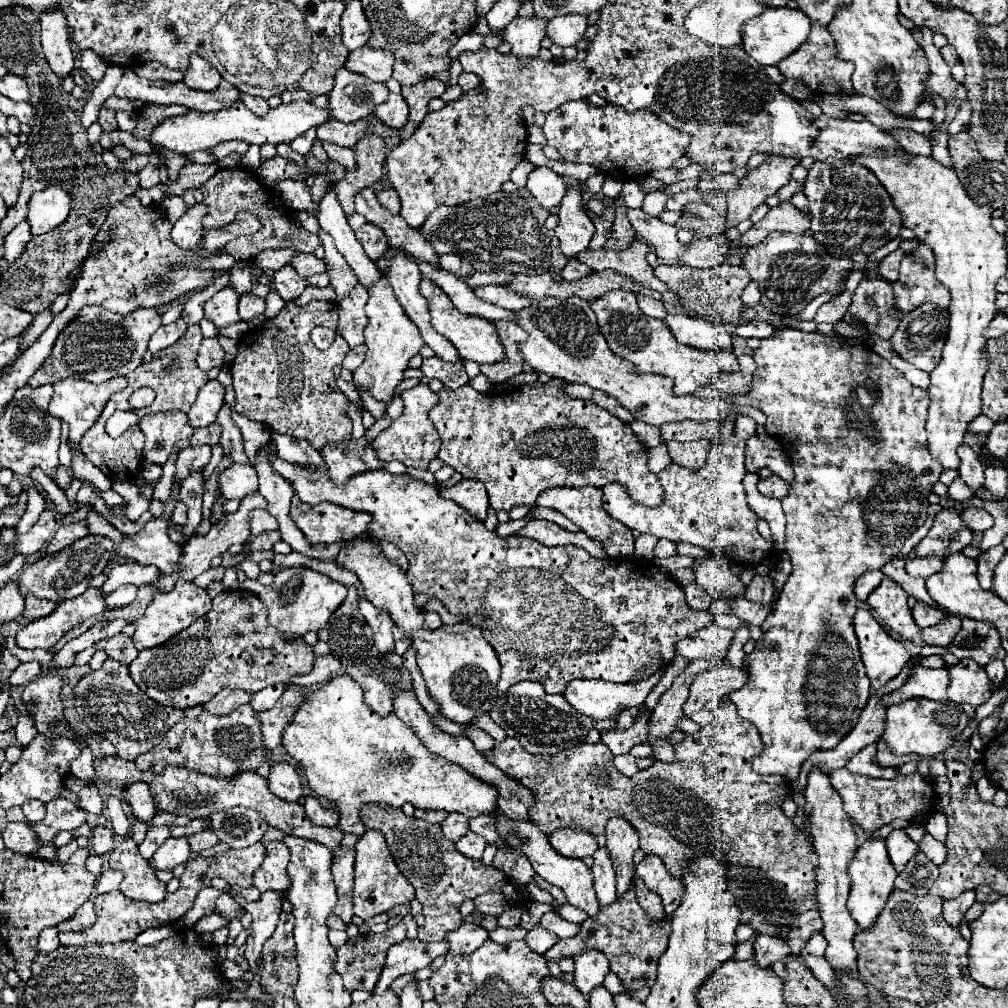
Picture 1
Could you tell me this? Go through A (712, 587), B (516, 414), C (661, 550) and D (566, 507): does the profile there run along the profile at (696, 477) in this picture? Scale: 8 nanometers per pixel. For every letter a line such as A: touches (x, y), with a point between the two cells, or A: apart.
A: touches (720, 556)
B: touches (636, 500)
C: touches (669, 540)
D: touches (609, 515)

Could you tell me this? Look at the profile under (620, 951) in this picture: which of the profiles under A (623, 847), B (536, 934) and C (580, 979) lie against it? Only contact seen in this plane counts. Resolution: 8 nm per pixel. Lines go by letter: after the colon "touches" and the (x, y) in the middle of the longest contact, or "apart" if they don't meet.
A: touches (625, 892)
B: touches (550, 948)
C: touches (598, 951)

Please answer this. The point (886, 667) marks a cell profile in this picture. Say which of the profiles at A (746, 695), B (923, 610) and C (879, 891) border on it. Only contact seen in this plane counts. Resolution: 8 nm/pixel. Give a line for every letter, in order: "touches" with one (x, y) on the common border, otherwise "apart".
A: touches (859, 651)
B: apart
C: apart

